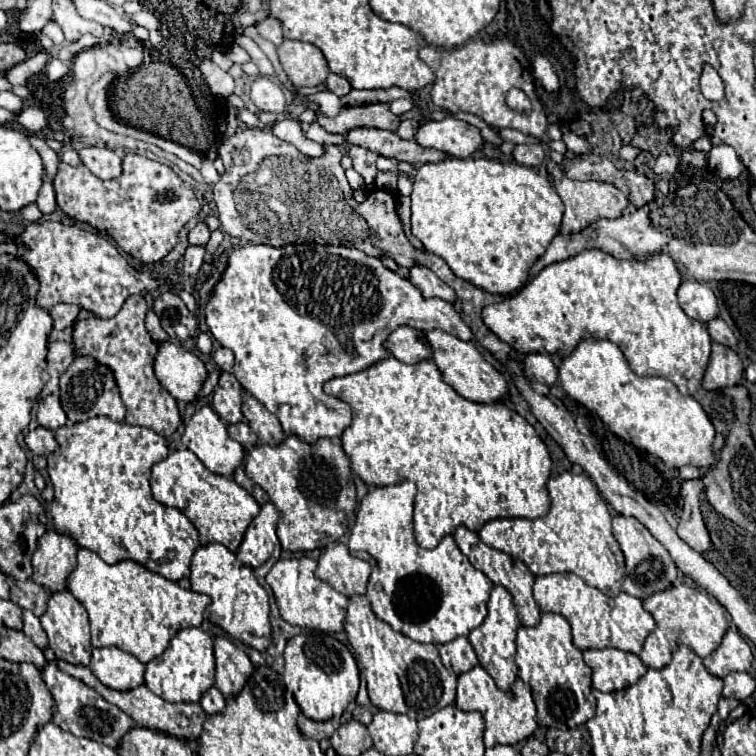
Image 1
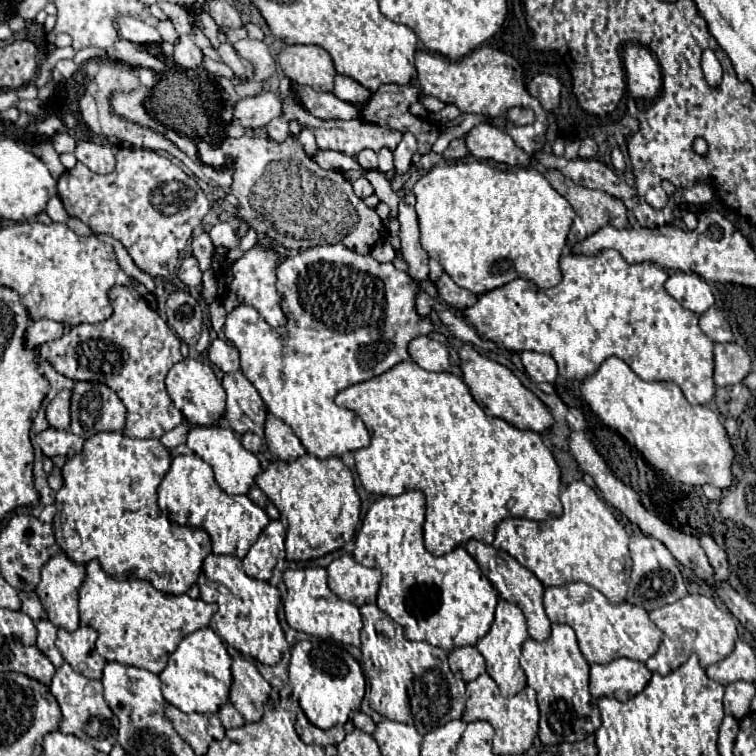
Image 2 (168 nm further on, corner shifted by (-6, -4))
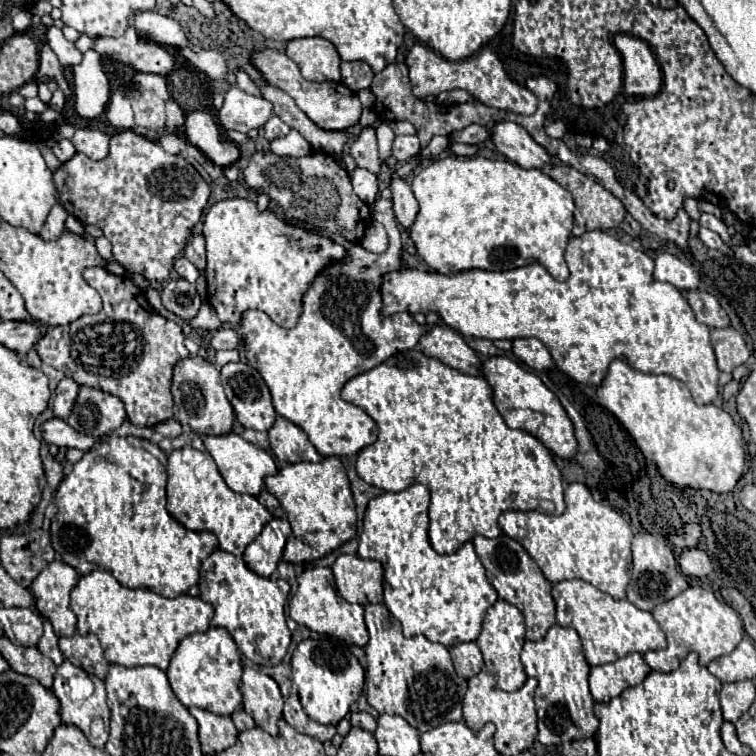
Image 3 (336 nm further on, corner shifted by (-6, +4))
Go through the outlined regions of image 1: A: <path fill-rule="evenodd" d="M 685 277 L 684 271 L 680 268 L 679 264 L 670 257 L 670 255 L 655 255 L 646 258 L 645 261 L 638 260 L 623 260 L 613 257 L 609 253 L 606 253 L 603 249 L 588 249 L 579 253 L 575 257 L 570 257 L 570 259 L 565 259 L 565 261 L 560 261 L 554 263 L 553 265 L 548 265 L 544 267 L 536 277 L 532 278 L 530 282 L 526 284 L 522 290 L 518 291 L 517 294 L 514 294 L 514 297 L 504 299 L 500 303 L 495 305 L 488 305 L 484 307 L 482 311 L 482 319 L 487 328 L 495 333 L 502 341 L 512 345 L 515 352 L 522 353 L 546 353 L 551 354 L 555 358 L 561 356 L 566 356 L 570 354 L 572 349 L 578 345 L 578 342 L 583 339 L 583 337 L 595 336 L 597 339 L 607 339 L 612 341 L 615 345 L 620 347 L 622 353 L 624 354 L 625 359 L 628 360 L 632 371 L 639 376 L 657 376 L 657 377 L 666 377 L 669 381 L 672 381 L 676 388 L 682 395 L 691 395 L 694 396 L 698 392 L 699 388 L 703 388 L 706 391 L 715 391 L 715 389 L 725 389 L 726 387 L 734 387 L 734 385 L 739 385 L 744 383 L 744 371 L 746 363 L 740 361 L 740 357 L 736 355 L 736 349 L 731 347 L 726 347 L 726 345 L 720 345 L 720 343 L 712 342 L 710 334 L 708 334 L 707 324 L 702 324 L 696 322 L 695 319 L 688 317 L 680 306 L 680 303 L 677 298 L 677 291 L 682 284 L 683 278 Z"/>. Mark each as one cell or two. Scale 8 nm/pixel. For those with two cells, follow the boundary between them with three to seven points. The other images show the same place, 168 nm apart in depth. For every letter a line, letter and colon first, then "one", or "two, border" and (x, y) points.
A: two, border (713, 342), (710, 345), (709, 361), (701, 378), (701, 387)

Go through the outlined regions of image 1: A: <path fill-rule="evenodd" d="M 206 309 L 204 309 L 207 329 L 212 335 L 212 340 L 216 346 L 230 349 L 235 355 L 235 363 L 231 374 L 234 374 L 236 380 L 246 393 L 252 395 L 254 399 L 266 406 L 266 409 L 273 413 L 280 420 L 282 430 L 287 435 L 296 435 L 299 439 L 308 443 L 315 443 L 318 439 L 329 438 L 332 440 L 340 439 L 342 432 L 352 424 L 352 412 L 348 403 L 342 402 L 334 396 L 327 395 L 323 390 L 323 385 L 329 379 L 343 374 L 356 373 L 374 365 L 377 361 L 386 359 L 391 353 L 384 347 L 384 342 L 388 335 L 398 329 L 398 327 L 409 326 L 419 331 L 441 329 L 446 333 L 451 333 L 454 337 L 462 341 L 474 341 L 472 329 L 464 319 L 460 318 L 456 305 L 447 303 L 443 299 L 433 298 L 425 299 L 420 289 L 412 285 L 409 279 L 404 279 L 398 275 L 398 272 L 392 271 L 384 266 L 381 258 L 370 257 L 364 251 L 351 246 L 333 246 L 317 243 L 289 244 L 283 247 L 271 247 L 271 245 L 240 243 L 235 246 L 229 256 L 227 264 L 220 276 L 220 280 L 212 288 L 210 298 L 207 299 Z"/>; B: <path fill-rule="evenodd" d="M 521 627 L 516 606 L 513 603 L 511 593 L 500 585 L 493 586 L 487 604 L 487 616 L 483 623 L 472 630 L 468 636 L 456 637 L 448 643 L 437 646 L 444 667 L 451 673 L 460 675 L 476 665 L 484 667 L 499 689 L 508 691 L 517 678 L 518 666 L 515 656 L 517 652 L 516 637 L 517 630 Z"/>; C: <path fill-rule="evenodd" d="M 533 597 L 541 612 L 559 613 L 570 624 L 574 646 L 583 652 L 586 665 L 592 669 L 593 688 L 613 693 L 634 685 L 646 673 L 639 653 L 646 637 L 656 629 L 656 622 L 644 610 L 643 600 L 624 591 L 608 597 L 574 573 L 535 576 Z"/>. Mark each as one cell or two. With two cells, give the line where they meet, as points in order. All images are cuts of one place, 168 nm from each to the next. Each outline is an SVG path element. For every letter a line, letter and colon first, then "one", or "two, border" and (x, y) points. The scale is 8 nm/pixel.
A: one
B: two, border (468, 636), (467, 638), (479, 663)
C: two, border (582, 651), (585, 648), (613, 646), (638, 655)

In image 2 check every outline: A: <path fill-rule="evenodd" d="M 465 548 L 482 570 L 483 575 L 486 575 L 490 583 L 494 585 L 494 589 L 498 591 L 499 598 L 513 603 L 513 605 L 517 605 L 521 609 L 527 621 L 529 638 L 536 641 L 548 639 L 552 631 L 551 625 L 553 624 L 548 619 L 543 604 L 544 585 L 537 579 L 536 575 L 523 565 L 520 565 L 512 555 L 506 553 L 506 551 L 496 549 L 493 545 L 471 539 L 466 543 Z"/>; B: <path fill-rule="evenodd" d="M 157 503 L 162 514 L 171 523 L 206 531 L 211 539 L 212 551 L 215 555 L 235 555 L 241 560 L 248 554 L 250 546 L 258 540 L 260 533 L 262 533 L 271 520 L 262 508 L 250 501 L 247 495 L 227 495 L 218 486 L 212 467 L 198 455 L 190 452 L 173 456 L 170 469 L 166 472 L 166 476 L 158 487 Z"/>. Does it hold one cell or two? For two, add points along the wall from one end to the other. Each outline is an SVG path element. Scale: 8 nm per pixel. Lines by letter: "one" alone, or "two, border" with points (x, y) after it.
A: one
B: one

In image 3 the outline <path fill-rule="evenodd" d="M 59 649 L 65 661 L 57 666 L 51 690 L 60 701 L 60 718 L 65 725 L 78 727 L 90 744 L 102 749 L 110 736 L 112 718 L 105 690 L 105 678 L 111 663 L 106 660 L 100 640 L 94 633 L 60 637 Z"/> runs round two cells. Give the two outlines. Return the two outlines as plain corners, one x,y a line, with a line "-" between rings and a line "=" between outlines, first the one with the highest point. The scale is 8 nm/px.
75,633
71,637
59,638
59,649
65,659
71,661
76,667
82,667
86,673
97,675
105,680
109,663
100,646
100,640
94,633
80,635
=
65,659
57,666
51,688
60,701
60,718
65,725
75,725
88,738
90,744
100,749
104,748
109,739
112,713
108,706
105,690
105,680
97,675
86,673
82,667
76,667

